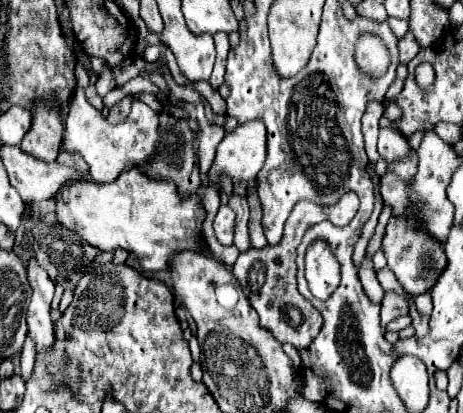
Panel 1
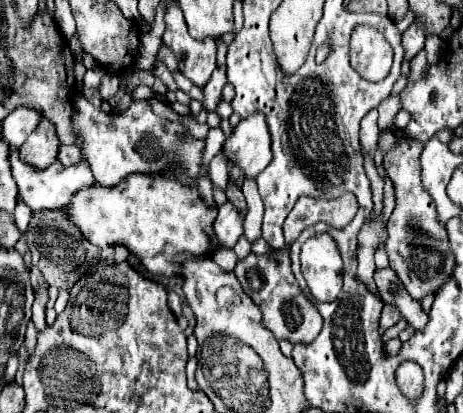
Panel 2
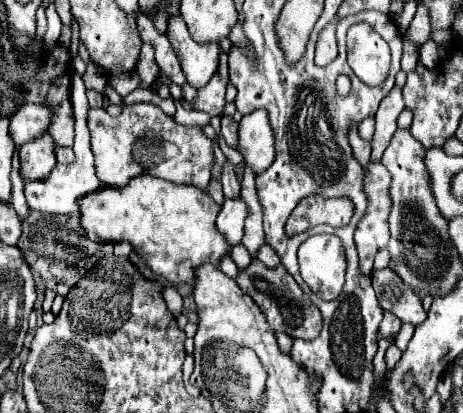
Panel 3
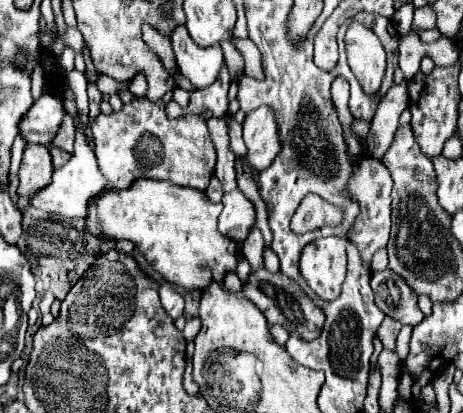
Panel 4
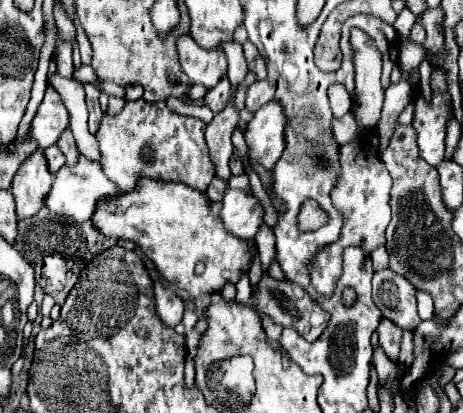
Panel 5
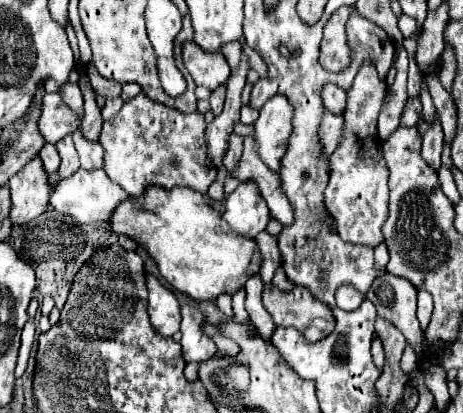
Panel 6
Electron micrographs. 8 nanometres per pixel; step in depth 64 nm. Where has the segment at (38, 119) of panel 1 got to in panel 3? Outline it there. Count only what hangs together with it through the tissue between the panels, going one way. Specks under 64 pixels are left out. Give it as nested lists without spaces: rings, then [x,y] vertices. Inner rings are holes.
[[[48,132],[42,134],[42,138],[30,140],[20,146],[20,166],[24,176],[30,180],[40,180],[48,176],[48,172],[56,166],[56,154],[54,154],[54,140]]]

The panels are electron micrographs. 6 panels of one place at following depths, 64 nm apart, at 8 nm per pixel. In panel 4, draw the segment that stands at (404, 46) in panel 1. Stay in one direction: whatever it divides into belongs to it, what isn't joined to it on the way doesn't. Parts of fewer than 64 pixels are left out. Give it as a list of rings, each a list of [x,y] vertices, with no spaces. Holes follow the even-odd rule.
[[[430,6],[416,8],[416,12],[414,12],[414,22],[412,22],[412,30],[414,30],[414,32],[428,30],[428,24],[436,24],[434,10],[432,10]]]

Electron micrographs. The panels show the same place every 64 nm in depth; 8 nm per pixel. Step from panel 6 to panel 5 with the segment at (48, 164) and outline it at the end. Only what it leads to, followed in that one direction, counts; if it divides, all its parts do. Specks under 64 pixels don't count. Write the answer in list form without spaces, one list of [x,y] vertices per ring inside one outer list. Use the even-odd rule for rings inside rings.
[[[48,146],[48,148],[44,148],[44,154],[46,154],[46,158],[48,158],[48,168],[50,168],[52,174],[56,174],[56,172],[66,164],[64,154],[62,154],[60,148],[56,148],[56,146]]]

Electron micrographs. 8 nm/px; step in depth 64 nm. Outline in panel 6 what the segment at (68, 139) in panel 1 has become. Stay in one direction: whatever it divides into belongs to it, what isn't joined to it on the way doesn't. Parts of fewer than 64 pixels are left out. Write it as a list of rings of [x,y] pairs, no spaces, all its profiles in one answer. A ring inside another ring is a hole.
[[[138,94],[124,102],[122,110],[102,126],[98,142],[104,148],[104,172],[130,196],[140,196],[148,184],[162,188],[186,186],[206,192],[216,178],[216,170],[206,156],[204,128],[206,122],[200,112],[182,114]]]

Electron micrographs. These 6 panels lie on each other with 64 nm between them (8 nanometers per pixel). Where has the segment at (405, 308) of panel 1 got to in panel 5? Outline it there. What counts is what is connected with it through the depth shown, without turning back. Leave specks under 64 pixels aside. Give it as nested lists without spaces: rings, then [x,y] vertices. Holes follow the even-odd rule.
[[[384,318],[378,326],[378,336],[380,336],[380,346],[382,350],[392,358],[392,360],[398,360],[398,350],[400,350],[400,336],[402,336],[402,330],[392,324],[388,318]]]

